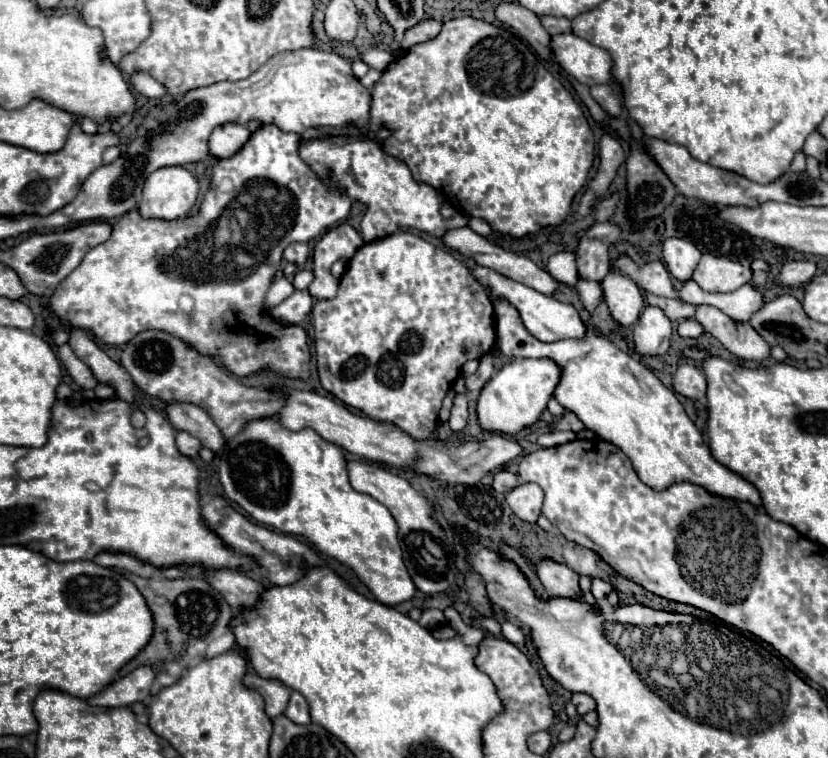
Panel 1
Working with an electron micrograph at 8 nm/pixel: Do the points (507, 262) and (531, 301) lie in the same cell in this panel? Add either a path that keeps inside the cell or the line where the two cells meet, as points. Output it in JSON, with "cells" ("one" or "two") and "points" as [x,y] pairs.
{"cells":"two","points":[[477,264],[490,267],[505,277],[510,277],[512,280],[535,289],[540,294],[553,296]]}

